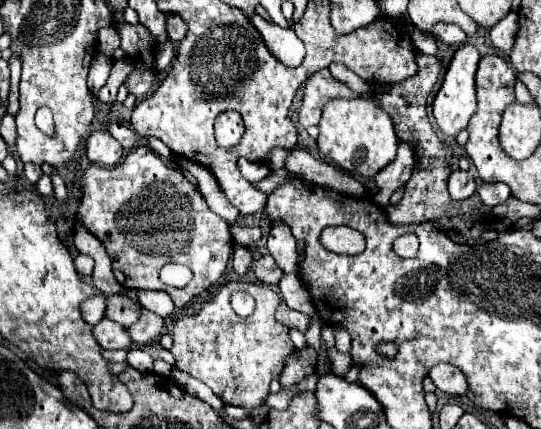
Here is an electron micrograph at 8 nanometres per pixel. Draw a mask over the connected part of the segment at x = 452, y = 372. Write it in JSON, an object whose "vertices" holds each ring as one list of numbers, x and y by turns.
{"vertices":[[440,363,440,365,432,367,428,375,434,381,434,385,444,393,450,393,450,395,466,395,468,393,468,379,454,365]]}

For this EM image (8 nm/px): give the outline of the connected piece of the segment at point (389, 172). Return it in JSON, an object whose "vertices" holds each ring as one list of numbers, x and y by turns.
{"vertices":[[400,141,396,159,392,163,388,163,382,171,378,171,376,177,374,177,376,187,378,187,378,193,374,195,374,201,380,203,382,207,386,207,390,197,392,197,392,193,410,179,414,163,416,163,416,159,414,159,412,143]]}

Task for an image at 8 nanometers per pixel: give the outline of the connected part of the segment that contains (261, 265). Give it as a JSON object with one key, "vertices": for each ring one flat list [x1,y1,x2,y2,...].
{"vertices":[[264,255,254,261,254,275,258,281,262,281,266,285,276,285,282,277,282,271,278,269,272,255]]}

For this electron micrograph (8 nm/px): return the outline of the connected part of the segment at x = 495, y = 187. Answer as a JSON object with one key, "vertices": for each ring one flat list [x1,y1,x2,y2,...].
{"vertices":[[486,183,478,189,478,195,486,207,496,207,510,197,510,187,506,183]]}

